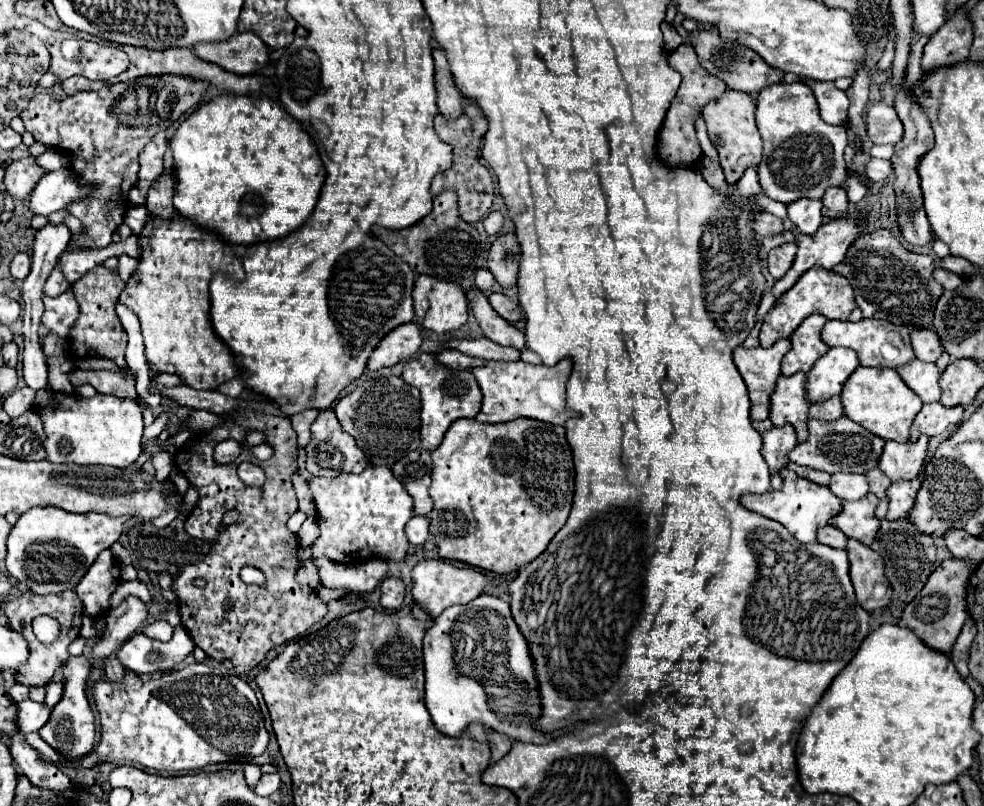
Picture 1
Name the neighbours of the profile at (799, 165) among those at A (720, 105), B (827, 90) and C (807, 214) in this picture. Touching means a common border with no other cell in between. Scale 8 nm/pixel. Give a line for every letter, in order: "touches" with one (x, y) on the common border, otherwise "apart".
A: touches (759, 132)
B: touches (816, 101)
C: touches (804, 197)

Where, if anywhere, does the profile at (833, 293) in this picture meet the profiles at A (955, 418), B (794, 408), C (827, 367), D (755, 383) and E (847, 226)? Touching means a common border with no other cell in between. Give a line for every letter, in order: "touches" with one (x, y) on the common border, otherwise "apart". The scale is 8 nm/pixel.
A: apart
B: apart
C: apart
D: touches (773, 343)
E: touches (803, 273)

